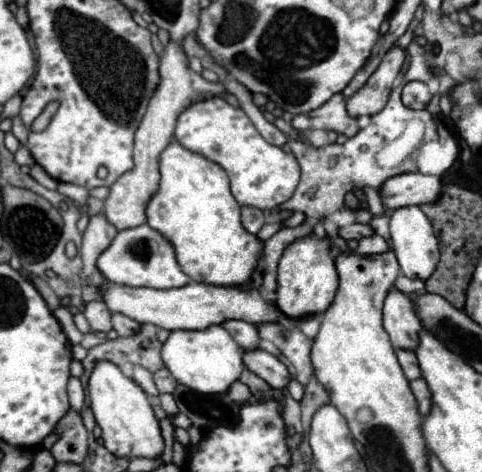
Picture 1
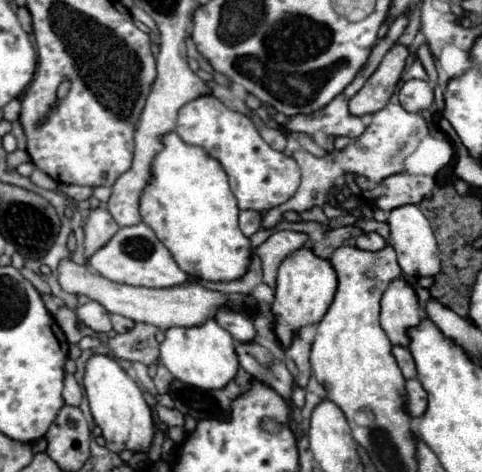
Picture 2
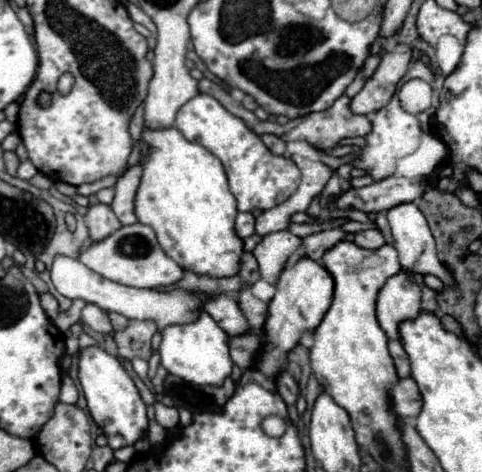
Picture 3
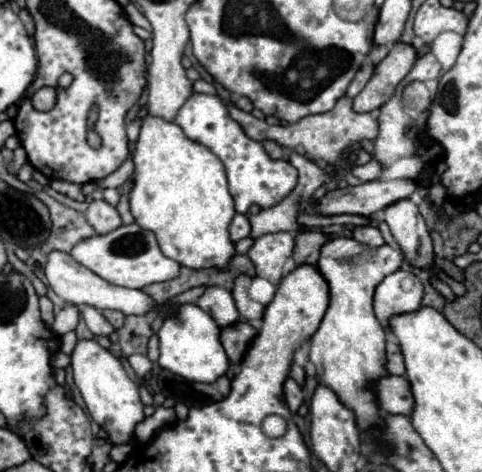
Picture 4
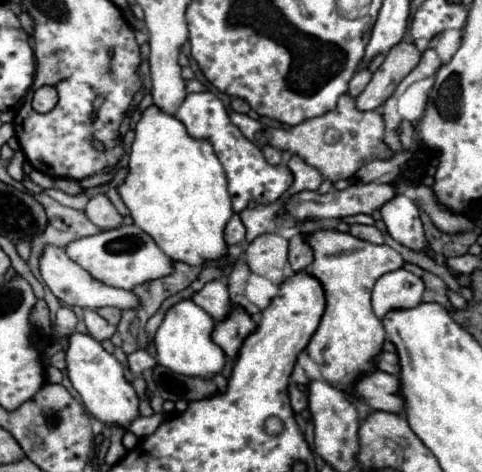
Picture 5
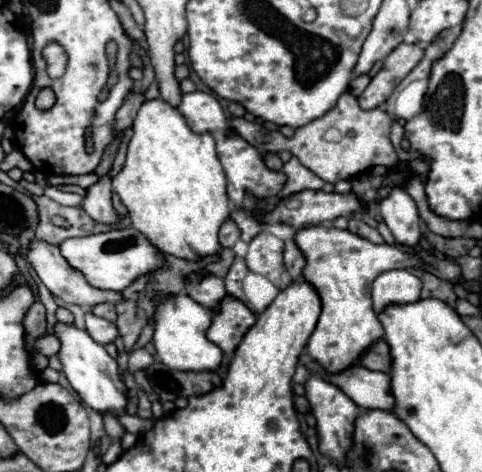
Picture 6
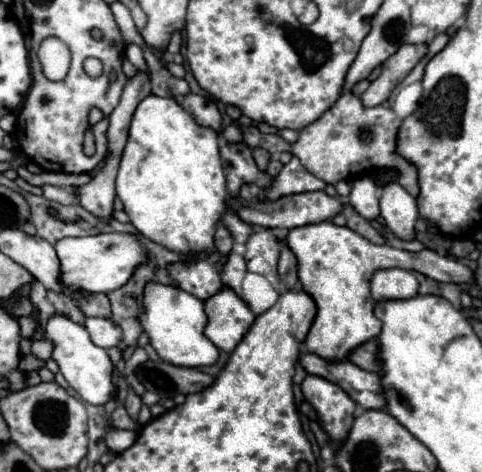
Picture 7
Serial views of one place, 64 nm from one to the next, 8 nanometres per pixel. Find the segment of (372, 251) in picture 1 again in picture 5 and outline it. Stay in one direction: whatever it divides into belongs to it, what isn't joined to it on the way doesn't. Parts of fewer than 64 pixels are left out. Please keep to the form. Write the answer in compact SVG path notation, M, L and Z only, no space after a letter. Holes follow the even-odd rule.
M354 224L354 226L350 226L350 234L356 236L356 238L360 238L360 240L372 242L372 244L384 244L384 236L382 236L382 232L376 226Z

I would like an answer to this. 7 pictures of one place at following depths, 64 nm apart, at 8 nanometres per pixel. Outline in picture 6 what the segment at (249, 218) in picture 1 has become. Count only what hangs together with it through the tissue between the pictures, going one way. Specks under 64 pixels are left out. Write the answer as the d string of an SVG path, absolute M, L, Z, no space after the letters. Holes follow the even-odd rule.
M226 220L220 228L220 244L222 248L232 248L234 242L240 238L240 230L234 220Z

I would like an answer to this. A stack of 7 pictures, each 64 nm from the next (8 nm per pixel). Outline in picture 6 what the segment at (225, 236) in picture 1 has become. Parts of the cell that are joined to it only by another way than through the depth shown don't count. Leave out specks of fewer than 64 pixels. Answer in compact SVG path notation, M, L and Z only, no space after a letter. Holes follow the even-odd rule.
M156 98L140 106L132 126L132 138L128 142L126 164L112 180L112 188L128 208L132 226L148 236L160 252L192 262L220 254L222 246L218 242L218 232L230 216L230 206L226 196L226 174L216 154L216 142L212 134L194 134L182 114L164 100Z

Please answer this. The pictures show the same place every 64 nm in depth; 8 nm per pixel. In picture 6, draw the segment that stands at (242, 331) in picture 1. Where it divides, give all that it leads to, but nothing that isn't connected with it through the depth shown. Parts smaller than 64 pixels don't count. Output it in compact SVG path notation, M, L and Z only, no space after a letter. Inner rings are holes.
M192 276L186 282L186 292L192 300L196 300L198 304L202 304L208 310L216 308L216 304L220 304L220 300L224 300L224 296L226 296L224 280L216 278L216 276L206 276L200 284L196 282L196 276Z

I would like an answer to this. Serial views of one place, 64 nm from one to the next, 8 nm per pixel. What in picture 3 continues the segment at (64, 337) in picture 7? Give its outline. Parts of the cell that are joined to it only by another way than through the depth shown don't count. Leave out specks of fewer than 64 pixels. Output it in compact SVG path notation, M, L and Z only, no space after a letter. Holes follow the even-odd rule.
M98 346L82 350L78 380L80 380L84 396L88 400L88 410L92 414L94 422L104 430L104 436L112 450L118 450L124 446L134 446L146 434L146 430L148 430L146 404L142 402L132 376L122 368L118 358L106 354Z

